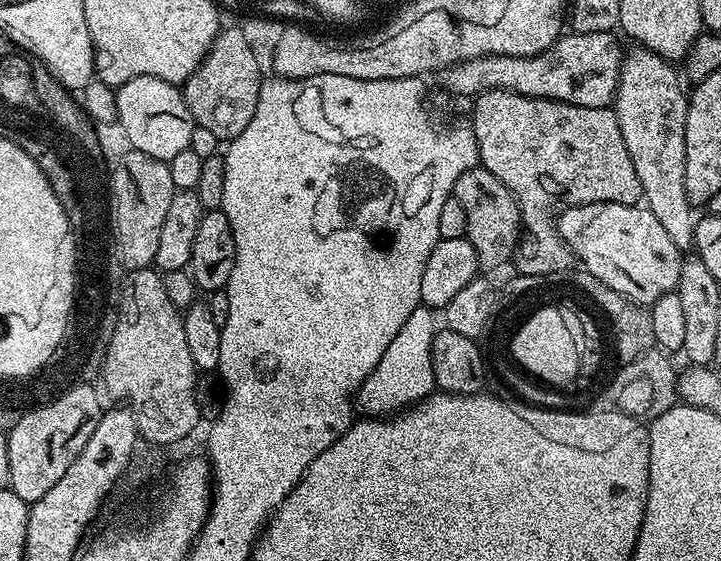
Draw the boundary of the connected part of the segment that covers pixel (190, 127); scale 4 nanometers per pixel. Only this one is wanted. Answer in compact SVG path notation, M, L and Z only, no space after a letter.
M132 76L124 84L115 89L116 117L124 136L129 140L131 147L142 154L150 154L150 158L158 158L171 162L176 154L190 148L190 134L194 134L197 123L193 120L190 110L184 101L183 91L177 85L166 82L162 78L153 76Z

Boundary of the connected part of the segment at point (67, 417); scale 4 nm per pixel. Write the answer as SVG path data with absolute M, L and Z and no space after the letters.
M84 383L65 389L55 398L25 411L7 433L8 487L29 506L47 494L54 482L70 470L70 462L74 462L74 458L82 454L82 446L90 442L90 434L94 434L102 411L100 396L94 388L91 383Z

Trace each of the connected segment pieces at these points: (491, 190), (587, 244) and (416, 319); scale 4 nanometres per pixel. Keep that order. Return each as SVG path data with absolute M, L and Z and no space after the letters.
M477 166L466 170L458 178L454 194L466 213L466 239L474 246L474 254L478 258L481 269L489 270L494 266L509 263L516 252L516 246L522 237L521 207L516 202L512 191L490 170Z
M590 203L569 205L561 212L561 216L557 217L556 227L560 239L566 243L566 246L572 253L573 257L582 262L581 267L594 277L598 278L600 282L605 282L606 286L610 286L612 290L617 290L620 294L635 302L635 304L643 304L651 306L651 304L662 296L664 293L673 292L676 289L676 284L681 276L681 262L683 260L682 252L678 249L676 244L672 242L670 235L666 233L665 228L661 225L656 216L651 212L648 207L640 204L622 204L622 203Z
M419 307L406 318L402 330L390 346L386 346L386 354L382 354L378 366L364 379L364 385L358 393L358 408L361 413L372 418L384 418L389 414L399 413L401 410L413 405L417 400L423 400L437 391L434 370L430 362L432 343L438 331L438 320L434 317L433 309Z

